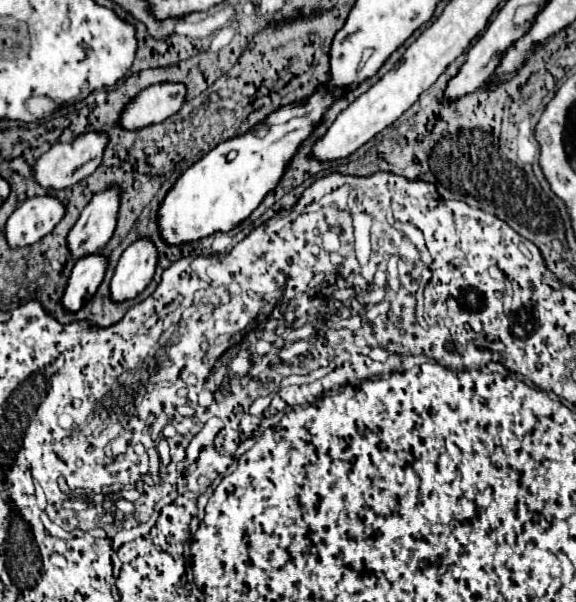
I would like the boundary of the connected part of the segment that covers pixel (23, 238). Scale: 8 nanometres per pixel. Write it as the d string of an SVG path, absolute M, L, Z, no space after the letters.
M54 197L26 199L6 221L6 241L10 249L28 247L48 235L64 217L64 205Z

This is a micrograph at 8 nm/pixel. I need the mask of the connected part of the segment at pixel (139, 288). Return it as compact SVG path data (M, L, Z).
M138 239L122 253L116 265L114 277L110 281L110 299L114 303L122 303L138 297L152 281L154 269L156 247L146 239Z

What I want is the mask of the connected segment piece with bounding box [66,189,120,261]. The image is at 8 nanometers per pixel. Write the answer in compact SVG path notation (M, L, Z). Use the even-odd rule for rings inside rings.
M118 189L96 193L84 207L80 219L68 233L68 251L72 259L98 253L112 237L118 215Z

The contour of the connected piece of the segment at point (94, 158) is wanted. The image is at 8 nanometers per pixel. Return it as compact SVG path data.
M84 133L76 137L72 143L56 143L44 155L40 155L32 165L34 181L44 189L68 189L94 173L94 169L102 161L104 147L106 147L106 137L102 133Z

